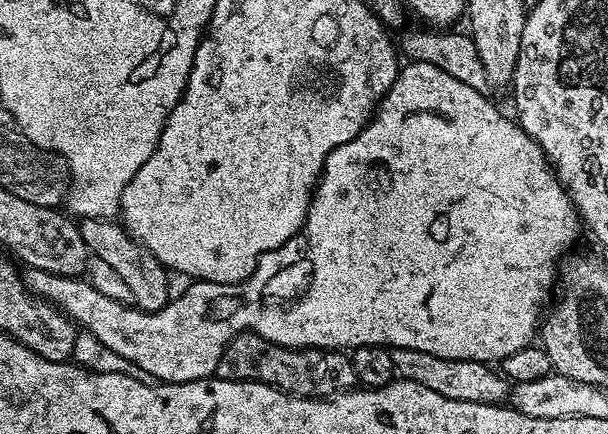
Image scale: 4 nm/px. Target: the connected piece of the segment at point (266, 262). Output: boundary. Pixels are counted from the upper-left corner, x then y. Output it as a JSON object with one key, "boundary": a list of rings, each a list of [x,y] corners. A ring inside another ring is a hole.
{"boundary":[[[408,61],[401,68],[390,91],[376,106],[371,121],[363,131],[354,135],[350,143],[342,143],[337,149],[330,151],[312,194],[312,201],[308,204],[303,227],[282,247],[262,255],[255,271],[236,285],[219,285],[213,281],[196,279],[181,297],[173,296],[163,309],[144,312],[132,305],[123,305],[109,299],[88,280],[80,277],[60,277],[41,269],[28,269],[23,274],[24,282],[35,296],[55,303],[81,330],[94,334],[108,349],[116,355],[122,355],[129,366],[136,368],[137,365],[141,374],[149,373],[144,375],[170,385],[201,381],[204,377],[213,376],[224,353],[224,346],[237,333],[249,331],[287,349],[351,351],[367,345],[383,345],[392,349],[426,351],[430,355],[438,355],[438,359],[499,363],[506,355],[514,355],[514,351],[522,351],[522,347],[537,340],[538,322],[542,317],[540,304],[547,299],[552,281],[554,289],[558,266],[569,252],[567,249],[579,239],[582,222],[580,214],[576,212],[576,204],[568,198],[564,185],[556,178],[556,170],[548,164],[544,152],[536,146],[536,140],[526,135],[526,131],[511,116],[503,117],[499,107],[494,102],[487,101],[484,95],[481,90],[466,87],[466,83],[454,79],[454,75],[446,75],[446,71],[442,71],[442,67],[434,67],[434,63]]]}

